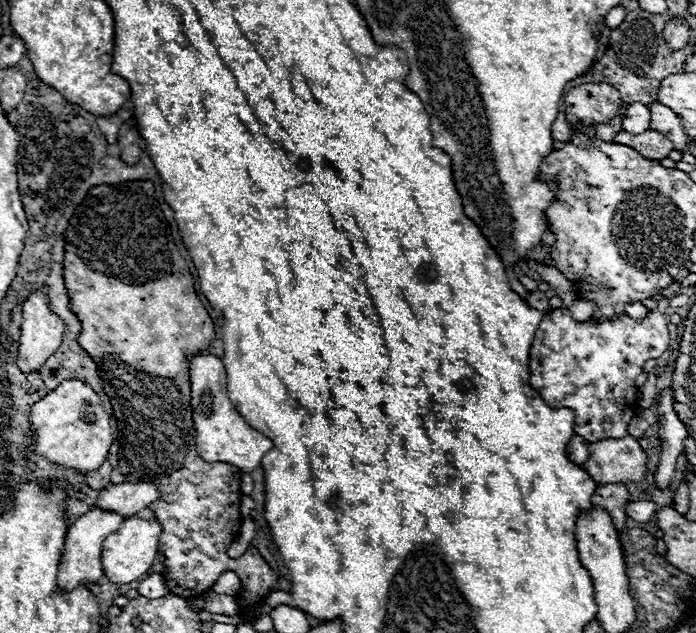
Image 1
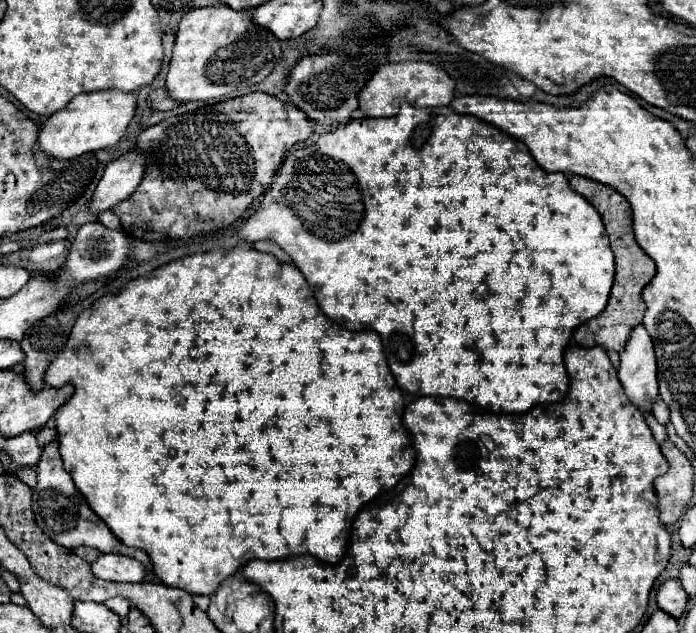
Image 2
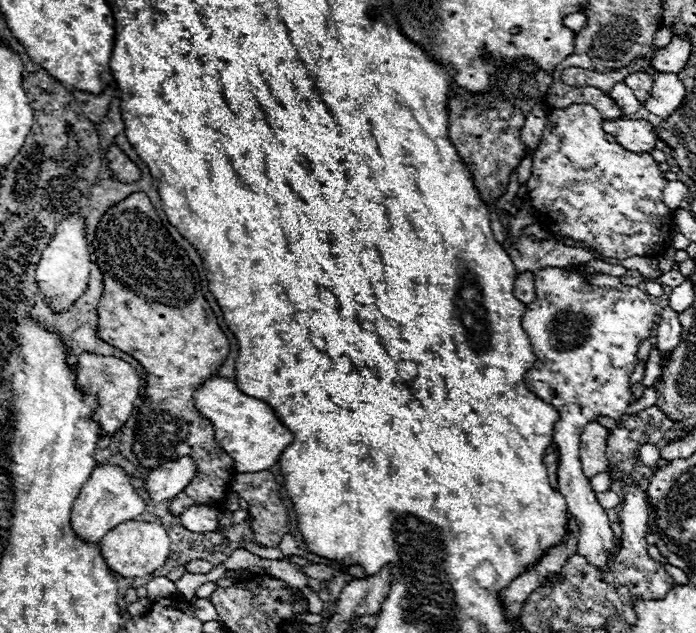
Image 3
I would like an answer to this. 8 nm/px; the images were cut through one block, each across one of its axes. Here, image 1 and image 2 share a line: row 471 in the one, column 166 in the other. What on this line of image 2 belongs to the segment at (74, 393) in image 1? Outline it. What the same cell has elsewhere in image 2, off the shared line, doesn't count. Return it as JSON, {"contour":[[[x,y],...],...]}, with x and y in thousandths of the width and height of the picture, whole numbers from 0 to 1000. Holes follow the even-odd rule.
{"contour":[[[325,6],[273,16],[256,41],[239,120],[239,148],[256,161],[313,158],[342,139],[376,130],[402,95],[402,66],[391,51],[362,38],[359,19],[336,19]]]}

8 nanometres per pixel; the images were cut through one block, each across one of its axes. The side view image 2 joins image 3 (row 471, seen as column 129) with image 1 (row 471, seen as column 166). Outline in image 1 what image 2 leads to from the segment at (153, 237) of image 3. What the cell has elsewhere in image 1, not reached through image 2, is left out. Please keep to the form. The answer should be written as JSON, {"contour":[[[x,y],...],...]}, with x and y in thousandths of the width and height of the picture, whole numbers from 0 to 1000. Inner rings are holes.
{"contour":[[[184,284],[184,288],[172,288],[172,291],[141,291],[132,294],[121,313],[121,319],[109,329],[103,348],[98,351],[98,360],[92,367],[92,445],[95,445],[95,458],[101,464],[101,490],[112,499],[112,506],[118,509],[118,521],[112,531],[112,543],[132,562],[132,569],[138,569],[138,578],[144,581],[141,594],[147,597],[147,610],[149,619],[158,629],[161,638],[161,664],[164,664],[164,676],[167,676],[167,692],[172,698],[172,714],[170,714],[170,746],[181,752],[181,761],[218,761],[224,771],[230,771],[230,790],[213,796],[213,803],[224,812],[224,818],[233,828],[236,844],[230,847],[230,872],[236,875],[236,919],[244,938],[253,938],[259,945],[279,945],[290,935],[296,935],[299,929],[305,929],[305,923],[313,916],[313,910],[325,900],[333,900],[342,907],[345,913],[345,932],[339,938],[339,945],[345,948],[345,964],[362,967],[376,948],[379,938],[391,938],[399,932],[399,910],[394,907],[394,900],[382,891],[382,885],[365,872],[365,866],[359,866],[351,878],[345,878],[342,885],[328,882],[325,869],[328,863],[342,850],[345,844],[345,742],[330,736],[330,733],[316,733],[316,730],[293,730],[284,717],[282,717],[282,701],[279,701],[279,667],[276,667],[276,645],[273,645],[273,594],[270,594],[270,566],[296,553],[299,543],[307,534],[307,512],[305,502],[299,499],[293,480],[287,477],[287,471],[282,468],[279,458],[279,439],[267,420],[267,411],[259,404],[250,376],[244,370],[244,354],[239,348],[239,341],[230,332],[230,322],[224,316],[224,303],[221,303],[221,291],[216,284]]]}

